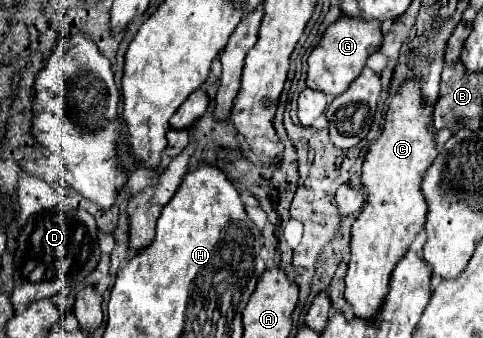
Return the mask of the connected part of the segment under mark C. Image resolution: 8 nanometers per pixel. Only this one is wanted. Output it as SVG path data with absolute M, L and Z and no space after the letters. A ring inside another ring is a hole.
M419 80L405 82L401 86L399 94L389 104L383 134L371 144L371 148L365 156L365 162L363 162L361 182L367 192L367 204L361 210L361 214L355 220L353 230L351 230L351 262L349 262L349 270L347 270L347 278L345 278L345 300L353 308L355 316L365 322L377 320L377 316L385 304L385 298L389 294L391 274L393 274L397 262L409 252L409 246L424 228L427 204L421 194L421 182L423 182L425 170L433 162L433 156L437 156L433 134L427 130L427 126L431 124L431 112L433 112L433 108L427 108L421 104ZM355 232L365 236L367 240L355 240Z

